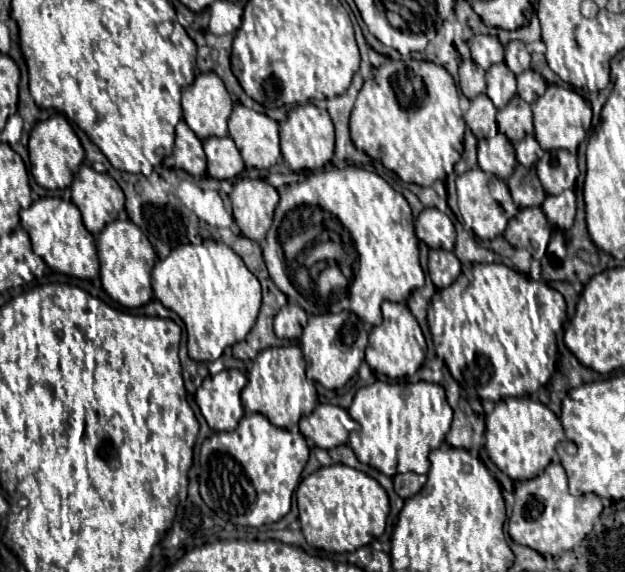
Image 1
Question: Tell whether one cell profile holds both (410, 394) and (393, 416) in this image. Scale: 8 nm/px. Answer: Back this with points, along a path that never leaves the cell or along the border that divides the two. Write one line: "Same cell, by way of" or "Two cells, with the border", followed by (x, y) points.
Same cell, by way of (393, 396)

